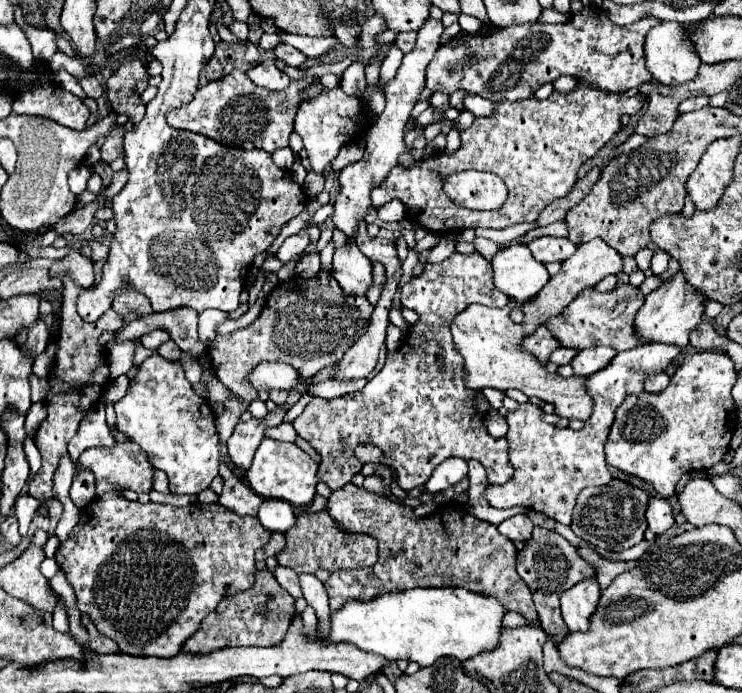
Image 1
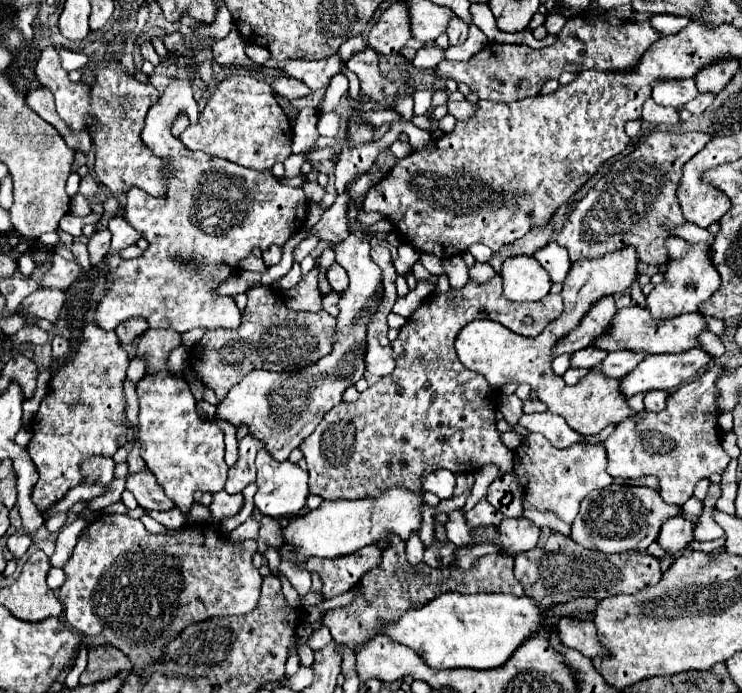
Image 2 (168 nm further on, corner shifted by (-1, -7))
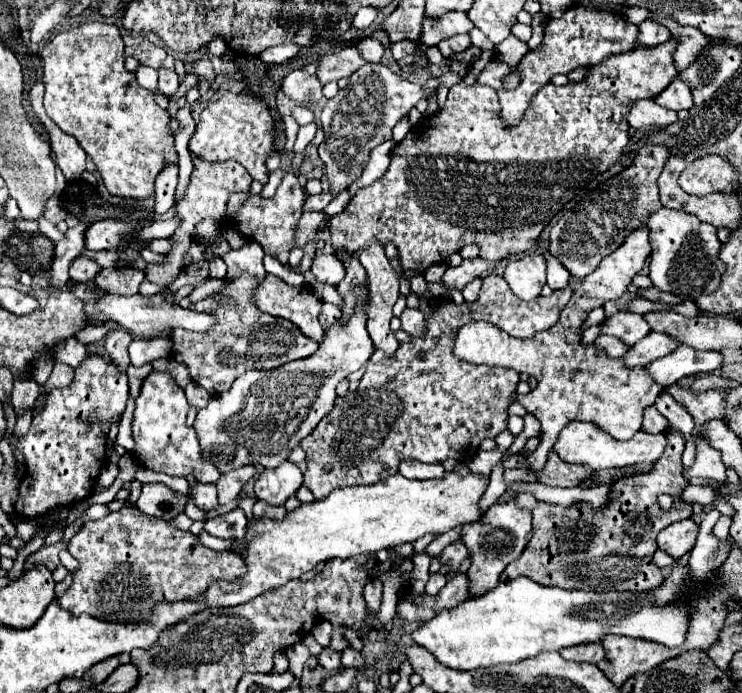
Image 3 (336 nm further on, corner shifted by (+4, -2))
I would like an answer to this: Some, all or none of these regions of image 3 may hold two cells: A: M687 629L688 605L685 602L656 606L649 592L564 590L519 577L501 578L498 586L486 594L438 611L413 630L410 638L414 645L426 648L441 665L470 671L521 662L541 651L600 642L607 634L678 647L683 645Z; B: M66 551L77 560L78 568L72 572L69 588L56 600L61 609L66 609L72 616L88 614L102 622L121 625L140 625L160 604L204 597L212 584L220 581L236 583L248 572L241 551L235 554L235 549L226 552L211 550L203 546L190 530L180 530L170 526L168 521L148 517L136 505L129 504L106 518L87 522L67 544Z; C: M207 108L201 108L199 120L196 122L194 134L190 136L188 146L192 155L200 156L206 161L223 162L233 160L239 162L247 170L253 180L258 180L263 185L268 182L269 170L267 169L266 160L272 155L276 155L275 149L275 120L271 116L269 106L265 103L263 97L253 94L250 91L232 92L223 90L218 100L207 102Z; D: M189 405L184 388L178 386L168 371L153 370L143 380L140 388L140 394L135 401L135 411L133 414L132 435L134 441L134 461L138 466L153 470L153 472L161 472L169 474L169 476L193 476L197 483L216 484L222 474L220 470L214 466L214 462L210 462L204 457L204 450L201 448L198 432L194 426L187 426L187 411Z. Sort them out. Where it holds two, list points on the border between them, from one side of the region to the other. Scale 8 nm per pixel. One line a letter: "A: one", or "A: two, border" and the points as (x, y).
A: one
B: one
C: one
D: one

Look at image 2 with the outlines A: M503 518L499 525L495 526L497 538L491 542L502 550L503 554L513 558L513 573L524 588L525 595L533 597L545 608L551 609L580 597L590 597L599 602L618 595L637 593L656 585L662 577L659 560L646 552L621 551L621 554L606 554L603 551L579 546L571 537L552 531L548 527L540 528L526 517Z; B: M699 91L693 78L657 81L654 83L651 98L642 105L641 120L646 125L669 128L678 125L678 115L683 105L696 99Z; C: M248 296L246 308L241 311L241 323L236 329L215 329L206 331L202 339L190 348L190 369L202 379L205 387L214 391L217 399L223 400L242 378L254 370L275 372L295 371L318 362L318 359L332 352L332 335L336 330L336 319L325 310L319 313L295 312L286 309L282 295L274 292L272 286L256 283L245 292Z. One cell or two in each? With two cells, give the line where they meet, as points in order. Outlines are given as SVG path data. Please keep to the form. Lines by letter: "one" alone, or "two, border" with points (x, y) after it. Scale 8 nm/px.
A: two, border (541, 528), (535, 545), (530, 550), (520, 552), (512, 557)
B: two, border (650, 98), (658, 104), (673, 106), (677, 110)
C: one

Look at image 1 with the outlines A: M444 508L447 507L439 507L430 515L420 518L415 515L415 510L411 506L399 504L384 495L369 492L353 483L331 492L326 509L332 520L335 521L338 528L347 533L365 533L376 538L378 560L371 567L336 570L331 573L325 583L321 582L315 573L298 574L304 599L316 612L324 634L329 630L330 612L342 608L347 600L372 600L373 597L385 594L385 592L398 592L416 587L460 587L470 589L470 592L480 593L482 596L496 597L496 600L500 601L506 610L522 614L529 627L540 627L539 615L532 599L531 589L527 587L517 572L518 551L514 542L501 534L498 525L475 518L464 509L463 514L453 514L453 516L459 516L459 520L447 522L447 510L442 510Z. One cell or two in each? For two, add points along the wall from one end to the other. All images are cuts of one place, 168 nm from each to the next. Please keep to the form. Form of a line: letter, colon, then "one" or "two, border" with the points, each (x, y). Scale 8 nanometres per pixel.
A: two, border (324, 583), (328, 605), (332, 610)

